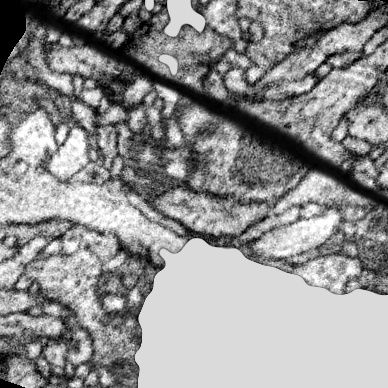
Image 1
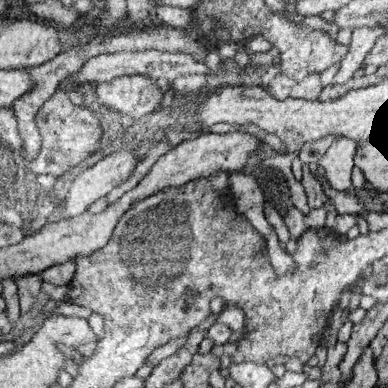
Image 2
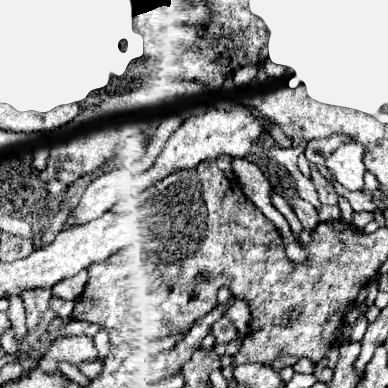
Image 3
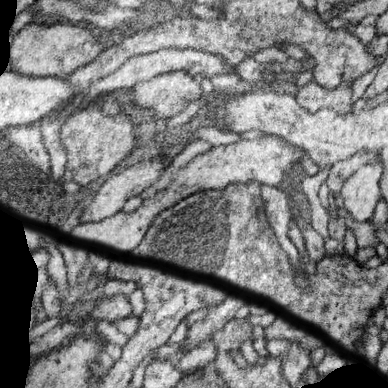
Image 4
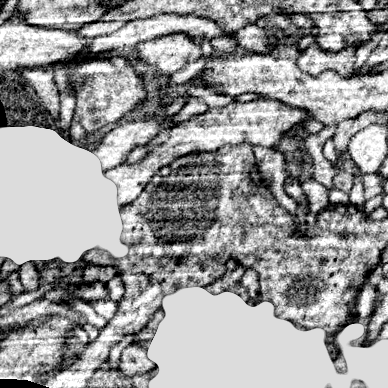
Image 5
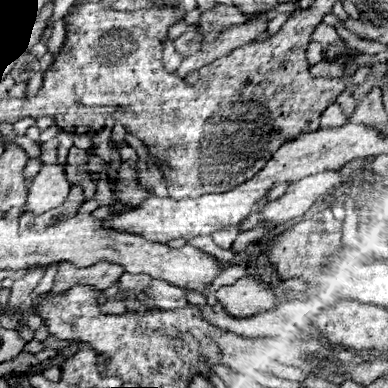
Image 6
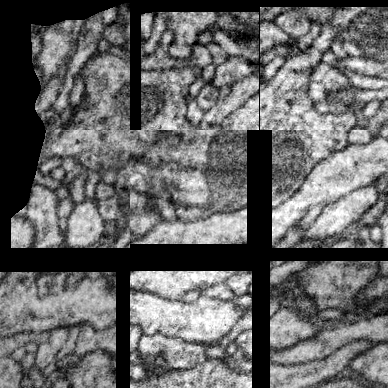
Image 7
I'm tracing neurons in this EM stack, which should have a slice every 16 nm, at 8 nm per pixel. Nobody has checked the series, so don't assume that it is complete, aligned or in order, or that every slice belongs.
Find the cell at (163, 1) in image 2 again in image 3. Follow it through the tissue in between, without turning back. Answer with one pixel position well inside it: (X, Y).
(198, 14)

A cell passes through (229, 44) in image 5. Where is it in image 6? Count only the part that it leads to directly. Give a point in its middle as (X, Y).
(195, 297)

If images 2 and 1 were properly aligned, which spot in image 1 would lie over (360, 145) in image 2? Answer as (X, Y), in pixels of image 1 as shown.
(45, 162)

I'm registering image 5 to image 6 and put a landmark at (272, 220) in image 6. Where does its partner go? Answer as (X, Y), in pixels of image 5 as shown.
(143, 125)

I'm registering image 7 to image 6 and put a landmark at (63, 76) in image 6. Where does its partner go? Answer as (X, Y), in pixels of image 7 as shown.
(85, 128)

